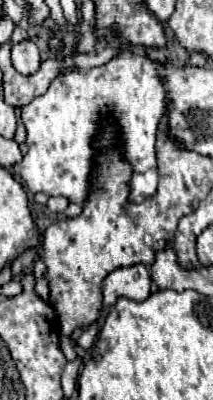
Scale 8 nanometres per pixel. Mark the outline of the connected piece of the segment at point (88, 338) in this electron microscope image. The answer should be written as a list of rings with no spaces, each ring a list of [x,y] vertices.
[[[95,321],[87,327],[86,331],[77,340],[77,343],[85,350],[90,349],[98,335],[98,332],[98,322]]]

